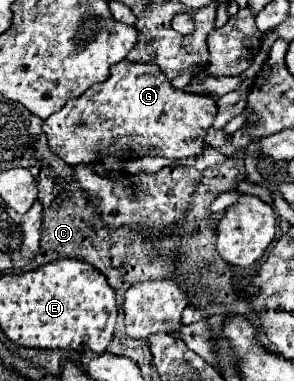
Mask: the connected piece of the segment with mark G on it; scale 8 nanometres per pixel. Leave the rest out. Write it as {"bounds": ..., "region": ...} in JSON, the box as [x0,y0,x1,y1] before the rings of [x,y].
{"bounds":[43,59,215,165],"region":[[[123,59],[113,65],[107,81],[89,87],[79,99],[69,101],[69,105],[45,119],[43,131],[53,153],[71,165],[101,161],[107,155],[119,159],[151,155],[175,161],[203,151],[203,139],[215,115],[213,97],[177,91],[155,65]]]}

